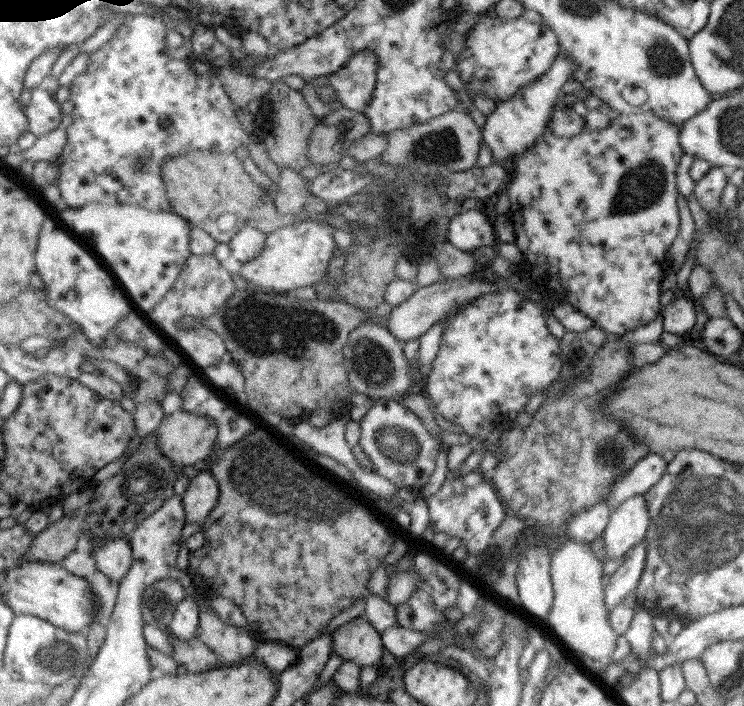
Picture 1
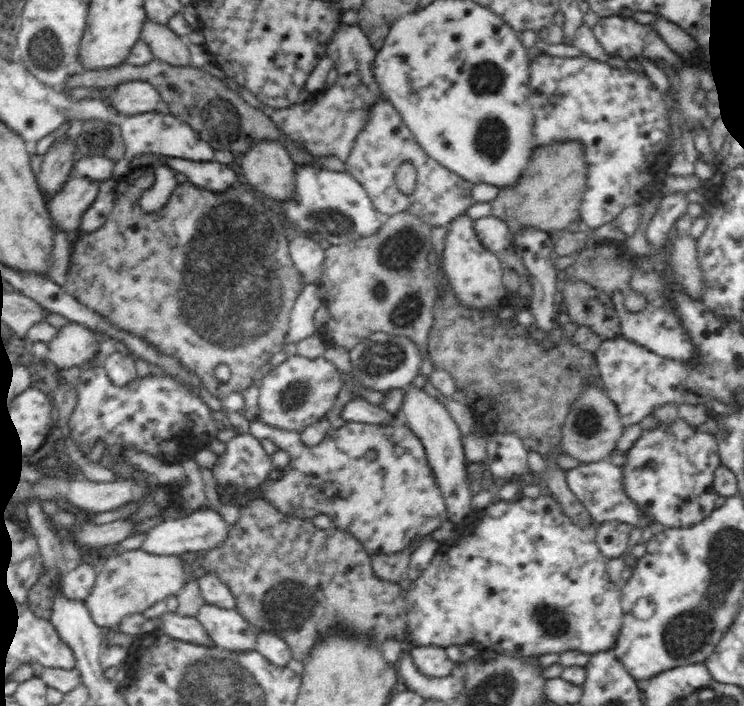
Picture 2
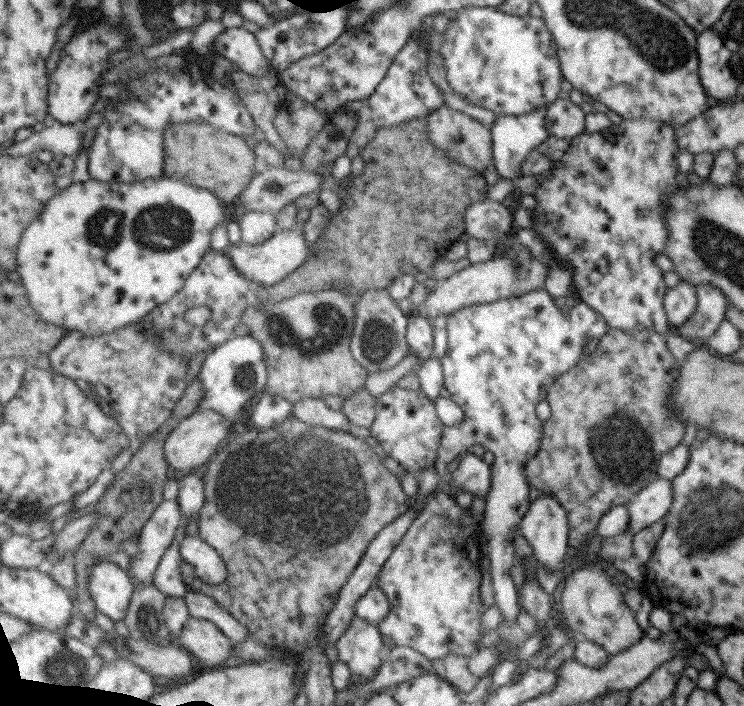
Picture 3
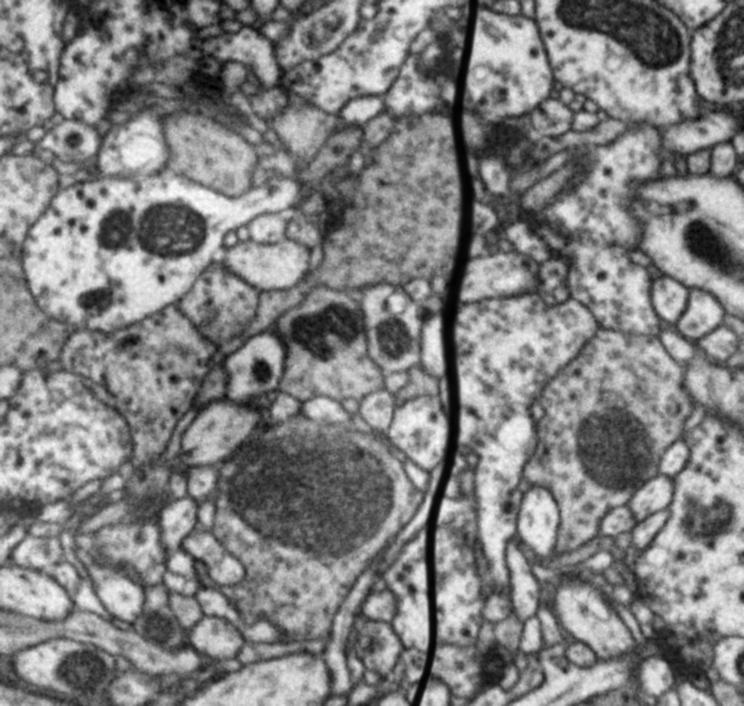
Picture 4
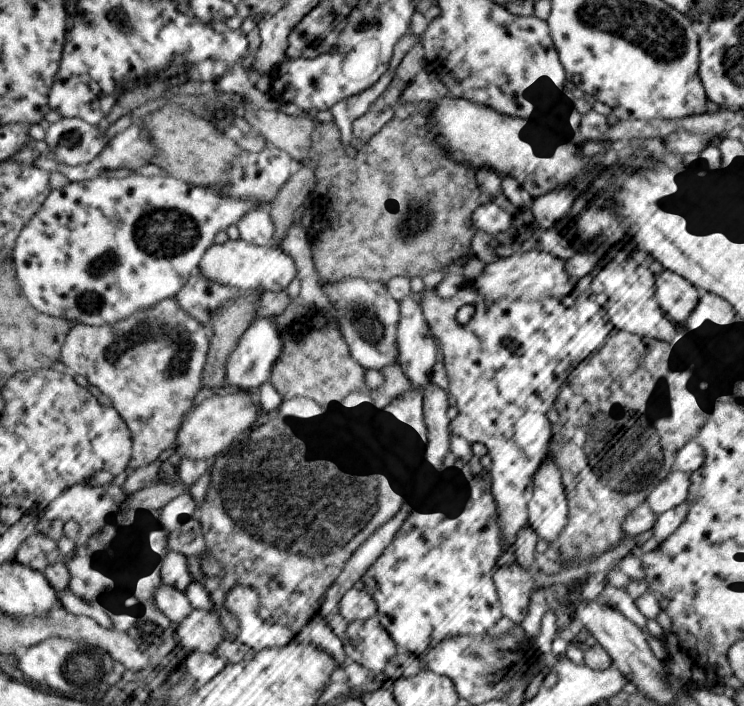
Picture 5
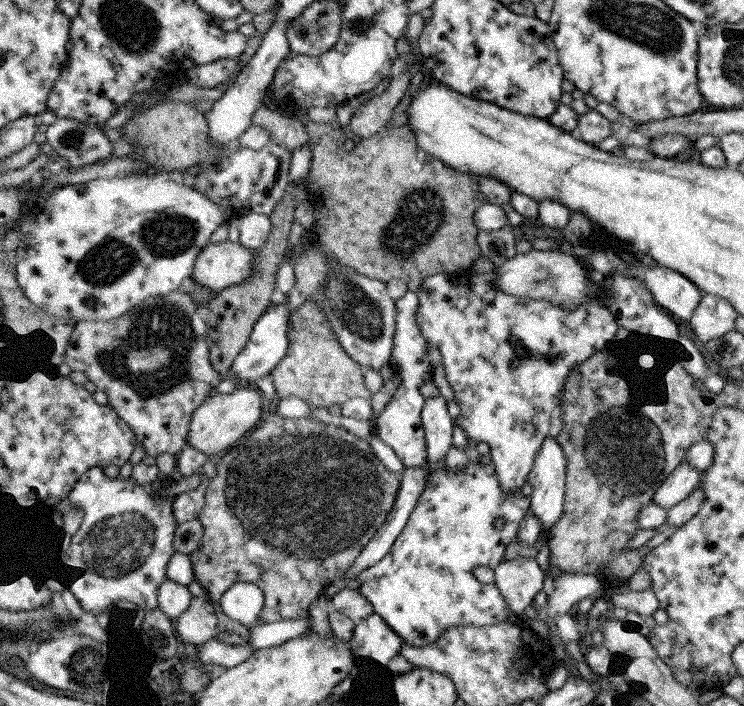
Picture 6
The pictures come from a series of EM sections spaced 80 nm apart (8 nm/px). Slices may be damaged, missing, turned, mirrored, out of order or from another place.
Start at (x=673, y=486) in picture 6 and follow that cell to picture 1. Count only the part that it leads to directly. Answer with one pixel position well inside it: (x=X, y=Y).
(x=627, y=525)

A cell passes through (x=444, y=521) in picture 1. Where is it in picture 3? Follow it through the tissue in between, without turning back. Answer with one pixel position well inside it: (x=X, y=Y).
(x=475, y=477)

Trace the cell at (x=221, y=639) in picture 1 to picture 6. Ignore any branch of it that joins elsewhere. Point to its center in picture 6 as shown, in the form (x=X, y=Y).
(x=199, y=626)

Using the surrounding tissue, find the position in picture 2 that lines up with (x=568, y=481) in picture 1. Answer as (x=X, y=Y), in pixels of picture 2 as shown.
(x=262, y=562)

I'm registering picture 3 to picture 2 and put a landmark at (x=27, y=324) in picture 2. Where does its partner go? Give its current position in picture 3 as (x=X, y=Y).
(x=330, y=697)

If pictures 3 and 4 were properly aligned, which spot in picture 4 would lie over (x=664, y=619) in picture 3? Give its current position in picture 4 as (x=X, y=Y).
(x=652, y=618)

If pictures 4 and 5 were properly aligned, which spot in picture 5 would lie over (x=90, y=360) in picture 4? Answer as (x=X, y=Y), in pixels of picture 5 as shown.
(x=85, y=360)

